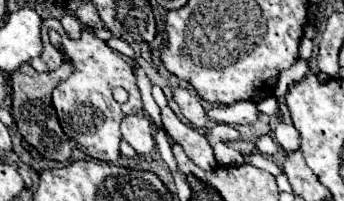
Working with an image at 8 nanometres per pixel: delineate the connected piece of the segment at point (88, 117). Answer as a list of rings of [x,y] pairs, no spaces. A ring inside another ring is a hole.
[[[46,18],[42,22],[42,42],[44,42],[42,56],[30,62],[30,66],[36,72],[52,72],[64,62],[64,58],[68,58],[76,68],[72,72],[72,76],[68,76],[68,80],[60,82],[52,92],[52,104],[56,108],[62,130],[66,132],[68,138],[72,138],[80,146],[80,150],[86,156],[92,156],[92,158],[104,160],[104,162],[114,162],[120,156],[120,150],[118,150],[118,144],[120,144],[120,120],[126,114],[142,112],[142,98],[140,98],[140,92],[136,88],[136,78],[134,78],[132,66],[128,62],[124,62],[124,58],[118,52],[114,52],[104,40],[100,40],[88,28],[84,28],[80,40],[70,40],[68,34],[64,32],[60,20],[56,20],[56,18]],[[48,30],[60,32],[64,52],[58,52],[50,44]],[[114,86],[124,86],[130,92],[128,102],[118,104],[112,98],[112,88]]]

